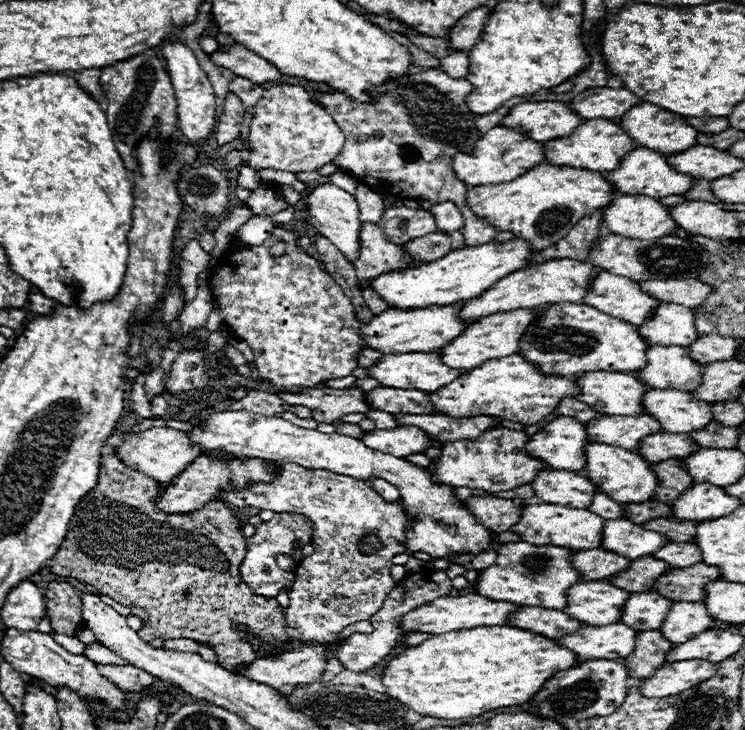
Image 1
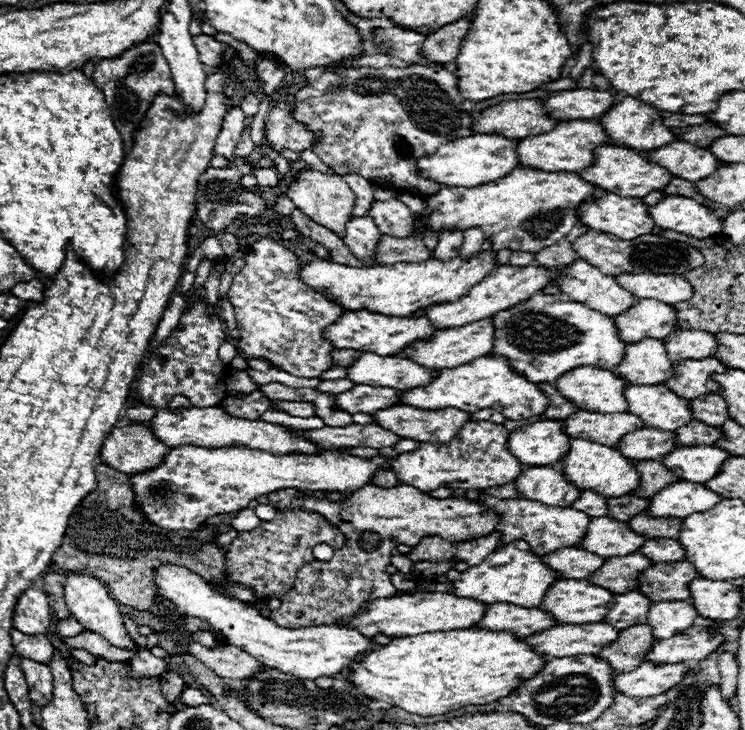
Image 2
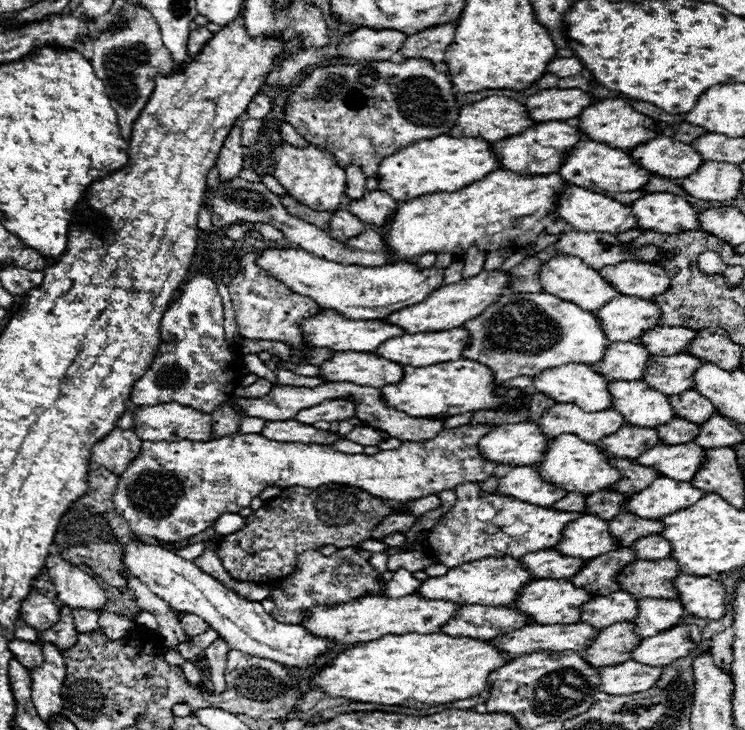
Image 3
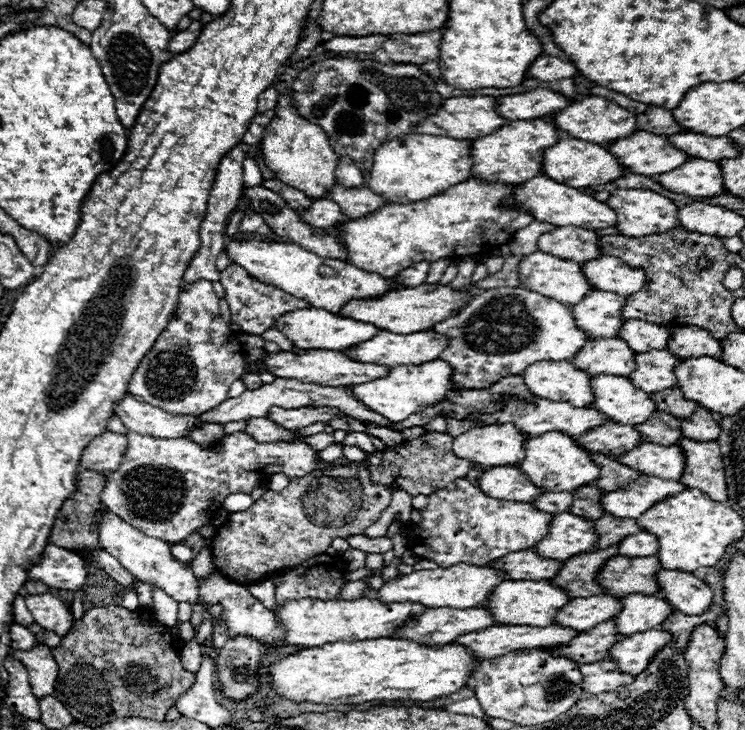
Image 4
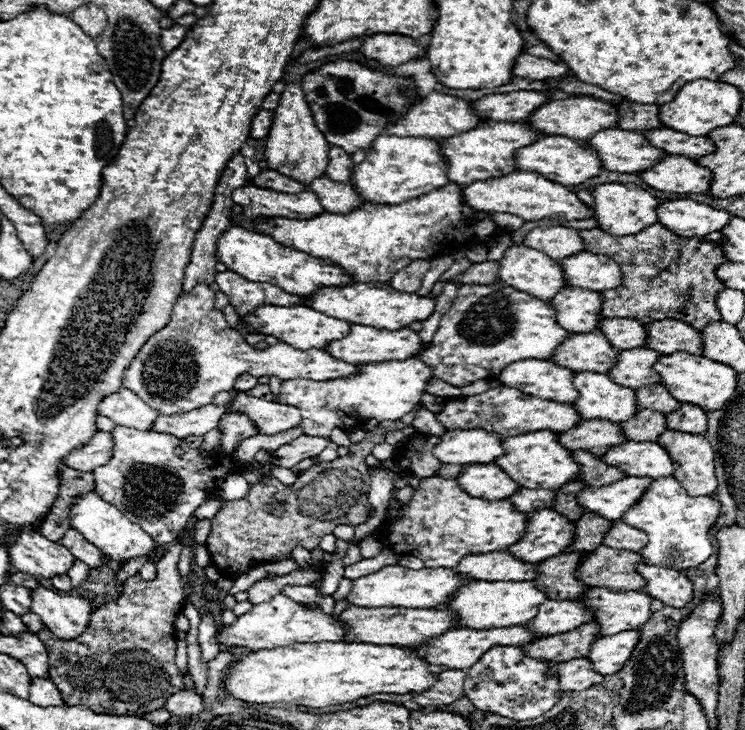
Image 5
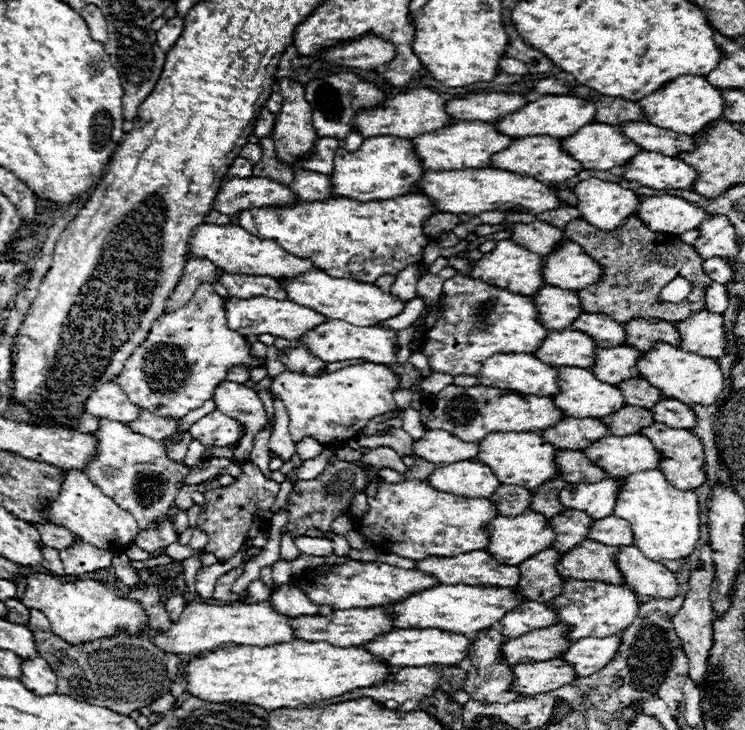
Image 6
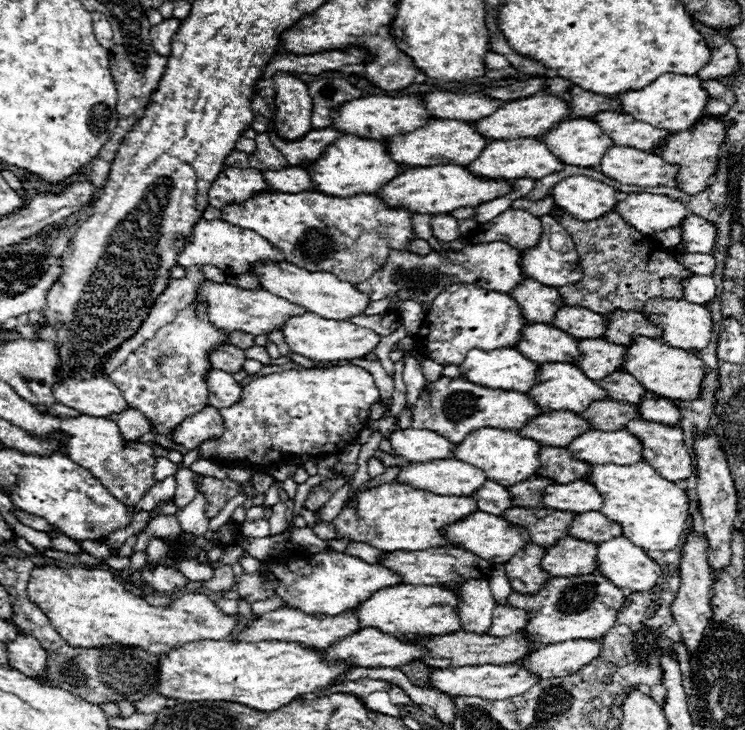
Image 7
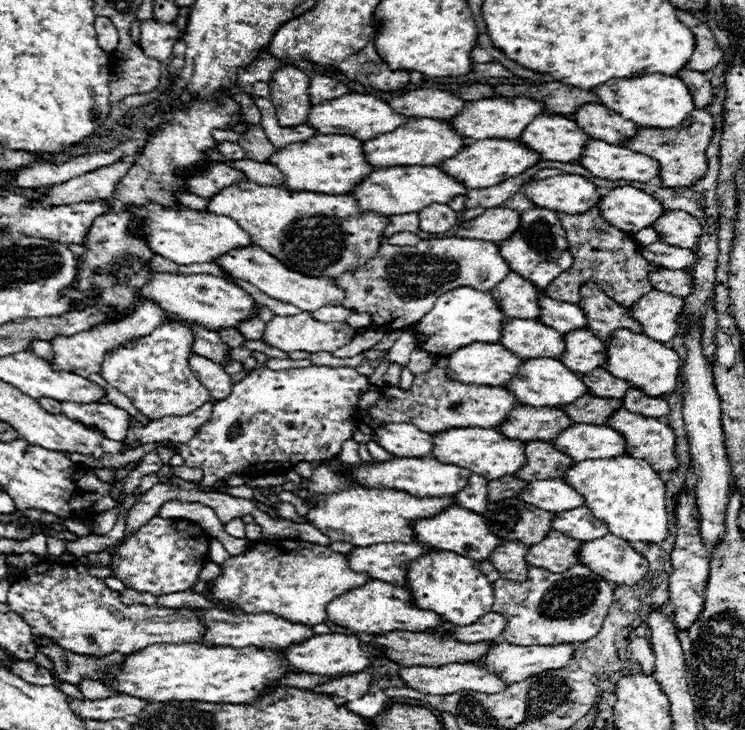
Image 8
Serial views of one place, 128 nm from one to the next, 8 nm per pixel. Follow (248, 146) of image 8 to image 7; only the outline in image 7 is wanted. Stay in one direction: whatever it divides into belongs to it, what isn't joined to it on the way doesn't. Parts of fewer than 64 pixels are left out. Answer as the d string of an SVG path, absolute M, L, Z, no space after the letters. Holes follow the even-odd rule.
M258 134L254 138L256 152L250 154L250 168L254 170L280 170L288 166L288 160L272 146L268 134Z

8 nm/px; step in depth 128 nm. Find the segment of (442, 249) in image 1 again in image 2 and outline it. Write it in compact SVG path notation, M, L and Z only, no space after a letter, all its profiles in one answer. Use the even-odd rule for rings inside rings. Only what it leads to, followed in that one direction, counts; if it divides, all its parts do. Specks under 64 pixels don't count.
M388 234L380 236L380 244L376 246L376 264L396 264L396 262L424 262L428 260L428 248L416 236L394 238Z

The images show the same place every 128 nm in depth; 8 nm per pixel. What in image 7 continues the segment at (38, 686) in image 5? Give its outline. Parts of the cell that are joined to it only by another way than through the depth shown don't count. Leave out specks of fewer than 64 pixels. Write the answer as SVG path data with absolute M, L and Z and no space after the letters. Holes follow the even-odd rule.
M18 628L16 640L4 644L8 648L8 660L18 672L24 672L24 676L32 676L32 678L40 672L46 674L46 652L44 648L40 648L34 636L24 634Z

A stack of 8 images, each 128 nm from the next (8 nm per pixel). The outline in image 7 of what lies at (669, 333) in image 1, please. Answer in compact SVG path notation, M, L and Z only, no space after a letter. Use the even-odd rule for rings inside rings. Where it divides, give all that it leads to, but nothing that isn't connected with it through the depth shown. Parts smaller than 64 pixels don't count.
M530 278L522 280L508 294L516 300L522 316L528 322L552 324L556 310L564 306L564 302L560 300L560 294L556 292L556 288L544 286L544 284L536 282L536 280L530 280Z

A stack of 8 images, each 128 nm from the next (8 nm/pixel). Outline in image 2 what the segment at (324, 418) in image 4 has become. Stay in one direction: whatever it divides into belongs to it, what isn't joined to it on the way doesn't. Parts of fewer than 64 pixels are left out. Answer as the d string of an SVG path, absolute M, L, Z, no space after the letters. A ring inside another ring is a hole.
M354 386L348 392L336 396L336 408L350 414L366 412L372 414L376 408L386 408L388 404L400 404L398 390L394 388L374 388L374 386Z

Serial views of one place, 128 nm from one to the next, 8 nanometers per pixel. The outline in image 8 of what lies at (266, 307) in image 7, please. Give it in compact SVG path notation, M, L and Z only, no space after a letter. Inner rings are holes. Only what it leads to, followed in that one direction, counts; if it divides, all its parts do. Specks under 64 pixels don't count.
M154 272L152 280L144 284L138 290L140 300L152 300L156 302L162 310L172 312L176 316L184 316L184 320L196 320L196 324L204 324L206 328L234 328L240 320L244 320L248 314L254 314L254 300L250 294L246 294L242 288L226 282L224 278L212 276L212 274L180 274L180 272Z

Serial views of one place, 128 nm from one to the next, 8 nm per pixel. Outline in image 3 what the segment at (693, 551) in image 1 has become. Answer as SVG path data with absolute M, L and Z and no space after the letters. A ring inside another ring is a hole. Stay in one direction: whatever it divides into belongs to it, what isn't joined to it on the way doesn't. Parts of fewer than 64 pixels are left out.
M642 536L630 548L642 560L664 560L664 558L670 558L670 544L662 536Z

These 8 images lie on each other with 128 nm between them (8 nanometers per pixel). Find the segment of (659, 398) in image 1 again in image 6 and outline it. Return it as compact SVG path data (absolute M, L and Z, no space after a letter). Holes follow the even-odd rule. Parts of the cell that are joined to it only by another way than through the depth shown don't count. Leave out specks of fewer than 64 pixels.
M560 366L556 382L560 386L558 394L552 396L552 402L556 408L560 408L566 416L576 416L576 418L600 418L608 416L624 406L624 396L620 396L620 390L616 386L604 384L594 378L590 370L576 368L576 366Z

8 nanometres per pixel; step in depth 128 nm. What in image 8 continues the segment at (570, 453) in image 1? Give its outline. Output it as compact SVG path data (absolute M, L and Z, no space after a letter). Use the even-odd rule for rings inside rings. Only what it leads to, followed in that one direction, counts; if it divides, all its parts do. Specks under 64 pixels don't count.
M384 424L372 430L372 438L392 456L422 458L432 452L432 436L418 430L414 424Z

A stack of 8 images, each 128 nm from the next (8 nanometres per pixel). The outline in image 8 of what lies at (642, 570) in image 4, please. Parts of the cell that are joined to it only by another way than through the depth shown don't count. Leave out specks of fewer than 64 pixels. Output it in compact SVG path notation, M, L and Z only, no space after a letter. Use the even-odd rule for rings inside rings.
M550 530L540 544L528 546L526 562L530 566L538 566L538 568L544 568L550 572L560 572L560 570L564 572L570 566L578 564L578 556L576 556L578 546L580 546L578 540L574 540L562 532Z

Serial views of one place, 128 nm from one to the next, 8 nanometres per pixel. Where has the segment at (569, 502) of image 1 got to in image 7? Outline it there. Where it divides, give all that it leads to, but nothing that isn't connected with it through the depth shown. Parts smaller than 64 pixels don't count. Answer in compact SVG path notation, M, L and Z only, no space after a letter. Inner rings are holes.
M432 460L428 464L406 464L398 472L396 484L446 496L470 496L484 482L484 472L460 460Z

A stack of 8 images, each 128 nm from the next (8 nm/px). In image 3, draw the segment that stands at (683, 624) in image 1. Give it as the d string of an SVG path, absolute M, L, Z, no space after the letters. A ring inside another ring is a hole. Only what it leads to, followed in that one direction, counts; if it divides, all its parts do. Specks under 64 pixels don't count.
M640 598L638 614L632 620L632 624L634 624L634 632L646 638L656 632L664 632L664 628L676 626L682 616L684 616L684 608L678 600Z

